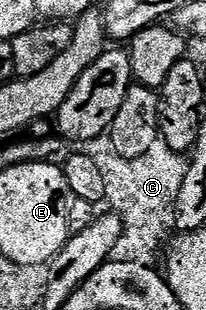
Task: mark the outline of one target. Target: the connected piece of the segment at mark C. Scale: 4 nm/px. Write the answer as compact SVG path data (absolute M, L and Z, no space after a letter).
M107 133L83 141L82 152L97 165L105 183L106 202L114 207L111 209L124 224L124 234L111 250L109 260L151 267L160 242L168 232L175 231L178 193L185 182L187 159L170 149L162 138L156 139L141 157L126 159L118 154L111 135Z

